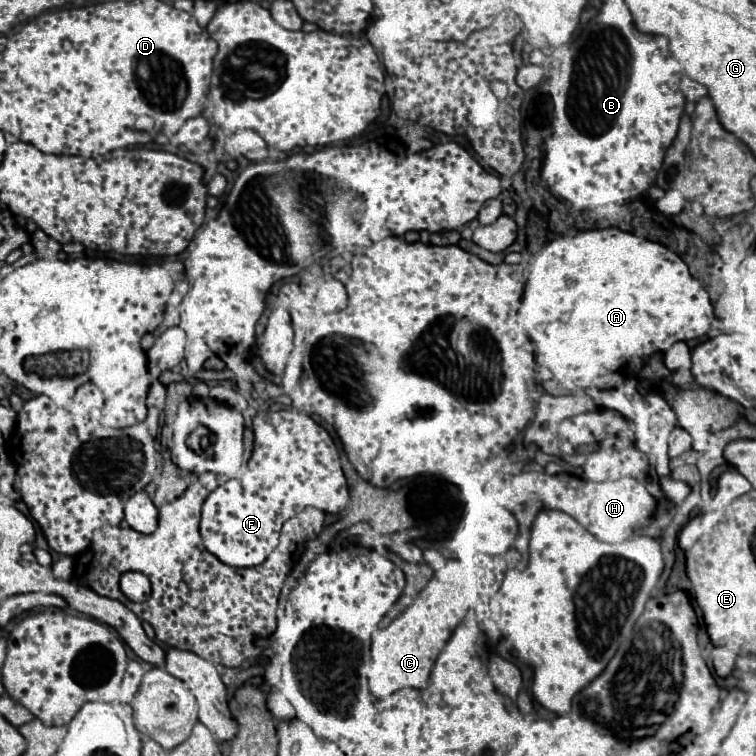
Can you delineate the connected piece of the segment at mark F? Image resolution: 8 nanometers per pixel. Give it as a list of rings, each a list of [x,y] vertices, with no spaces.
[[[295,410],[259,412],[253,418],[253,436],[247,472],[241,478],[217,486],[207,496],[201,512],[201,536],[205,548],[233,568],[253,568],[263,564],[279,544],[283,522],[297,518],[305,508],[339,514],[349,500],[337,444],[311,416]]]

